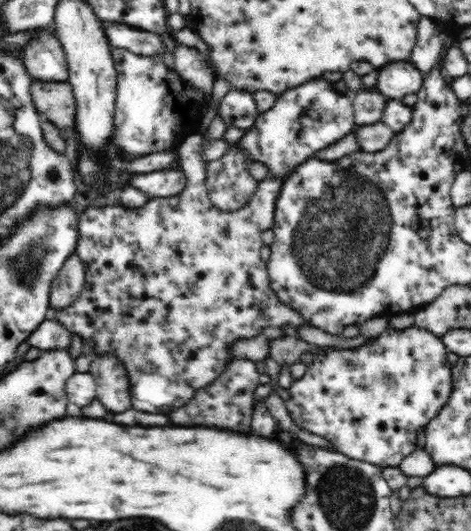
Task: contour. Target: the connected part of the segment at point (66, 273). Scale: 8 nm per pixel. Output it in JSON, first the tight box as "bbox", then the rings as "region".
{"bbox":[50,254,85,309],"region":[[[78,254],[69,255],[53,279],[50,293],[50,309],[65,309],[81,293],[85,283],[85,268]]]}

